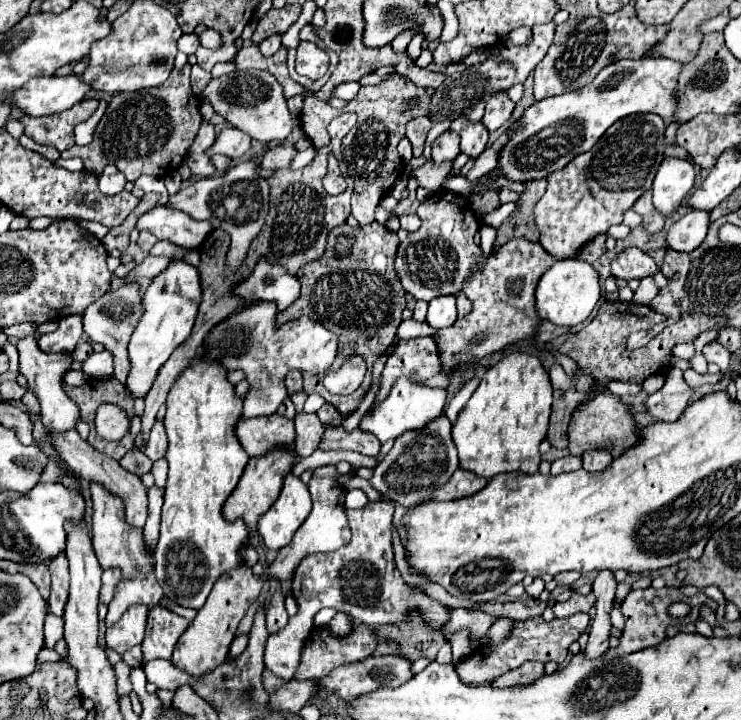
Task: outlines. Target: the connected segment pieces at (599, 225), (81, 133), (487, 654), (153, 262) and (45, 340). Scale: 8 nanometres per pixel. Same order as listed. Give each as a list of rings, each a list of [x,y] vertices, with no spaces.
[[[644,114],[644,116],[626,116],[624,120],[618,120],[604,132],[604,136],[594,144],[592,150],[578,154],[566,168],[560,172],[554,172],[548,176],[548,188],[542,200],[536,204],[536,224],[542,232],[540,244],[548,254],[552,254],[556,260],[564,258],[576,258],[576,254],[592,242],[598,234],[606,234],[606,230],[612,224],[622,222],[622,214],[632,208],[632,204],[652,188],[652,180],[656,174],[656,168],[664,160],[664,120],[656,114]]]
[[[102,100],[102,102],[100,102],[100,106],[98,106],[98,110],[96,110],[96,112],[86,120],[86,122],[82,122],[82,124],[78,124],[78,126],[76,126],[74,134],[76,134],[76,144],[78,144],[78,146],[86,146],[86,144],[90,144],[90,142],[92,142],[94,130],[96,130],[96,126],[98,126],[98,122],[100,122],[100,118],[102,118],[102,114],[104,114],[106,106],[108,106],[108,104]]]
[[[572,614],[568,618],[554,618],[552,622],[546,622],[542,616],[536,618],[528,618],[528,620],[520,620],[514,622],[510,636],[504,642],[498,644],[484,644],[480,648],[476,648],[470,656],[466,656],[462,662],[458,662],[454,666],[456,674],[460,676],[460,680],[464,684],[470,686],[480,686],[480,684],[488,684],[492,680],[496,680],[498,676],[520,668],[524,662],[534,660],[534,662],[564,662],[568,648],[572,642],[576,642],[590,624],[590,616],[588,614]]]
[[[148,256],[142,264],[138,264],[132,272],[130,278],[154,278],[159,275],[172,261],[172,257],[168,256]]]
[[[80,314],[64,316],[58,324],[60,326],[56,332],[40,336],[38,340],[40,350],[44,352],[62,352],[62,350],[72,352],[74,350],[74,346],[82,338],[82,316]]]

